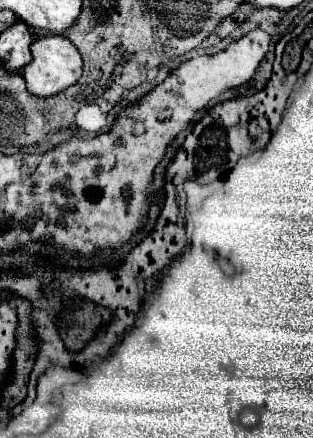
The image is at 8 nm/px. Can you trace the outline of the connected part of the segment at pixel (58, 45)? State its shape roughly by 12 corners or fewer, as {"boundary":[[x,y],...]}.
{"boundary":[[59,34],[31,44],[21,72],[47,98],[81,78],[81,54]]}

